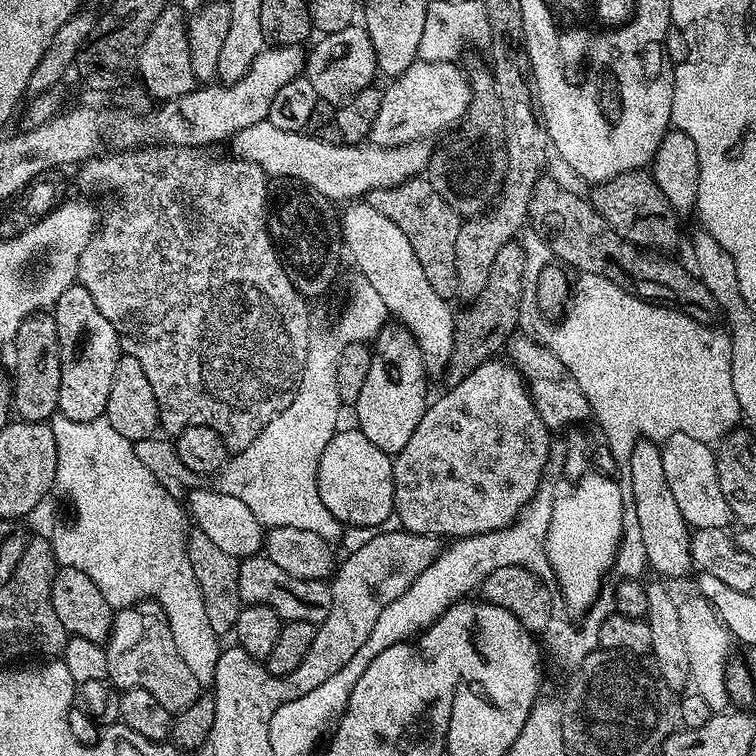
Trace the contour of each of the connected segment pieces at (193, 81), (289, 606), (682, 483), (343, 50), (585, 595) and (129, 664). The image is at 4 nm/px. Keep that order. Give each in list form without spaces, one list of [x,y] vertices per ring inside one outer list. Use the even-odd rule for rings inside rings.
[[[165,3],[162,14],[158,14],[158,22],[150,26],[150,34],[146,34],[146,42],[142,42],[137,55],[135,67],[140,68],[140,76],[144,79],[144,88],[152,96],[157,96],[157,101],[173,100],[197,87],[198,81],[191,70],[190,46],[188,45],[188,30],[186,27],[186,16],[179,3]]]
[[[263,554],[250,556],[239,561],[240,598],[244,604],[265,604],[280,615],[281,620],[297,620],[319,625],[330,613],[331,590],[322,580],[294,578],[294,574],[286,574],[282,566],[274,566],[270,558]]]
[[[671,433],[668,441],[662,444],[662,467],[666,469],[666,482],[670,482],[670,491],[678,501],[678,510],[682,510],[682,518],[693,529],[714,528],[727,529],[734,517],[722,490],[718,486],[716,473],[716,452],[698,438],[690,438],[690,434]]]
[[[353,22],[346,26],[346,30],[329,32],[319,37],[320,41],[313,46],[312,52],[306,56],[306,75],[310,86],[314,86],[317,101],[333,106],[345,104],[350,98],[354,98],[362,90],[373,87],[375,76],[378,76],[376,67],[376,51],[370,42],[370,34],[359,23]]]
[[[592,472],[582,474],[575,484],[577,485],[568,494],[557,499],[555,497],[551,501],[551,518],[544,548],[547,550],[547,557],[550,558],[555,583],[558,582],[560,586],[563,603],[574,608],[583,608],[592,606],[599,599],[597,596],[602,580],[606,572],[608,574],[613,567],[626,529],[626,494],[625,491],[623,494],[612,479]]]
[[[129,606],[119,609],[112,618],[112,630],[106,641],[108,654],[107,679],[117,684],[117,689],[141,688],[150,690],[162,706],[178,713],[190,706],[202,695],[202,686],[194,678],[190,666],[174,646],[174,634],[170,634],[168,619],[163,612],[143,612],[143,607]]]

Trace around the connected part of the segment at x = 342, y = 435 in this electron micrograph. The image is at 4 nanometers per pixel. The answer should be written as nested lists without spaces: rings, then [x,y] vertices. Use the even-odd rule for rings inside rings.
[[[355,427],[337,430],[318,462],[318,492],[324,506],[344,526],[353,524],[356,528],[375,529],[394,512],[392,502],[393,457],[378,450],[366,434]]]

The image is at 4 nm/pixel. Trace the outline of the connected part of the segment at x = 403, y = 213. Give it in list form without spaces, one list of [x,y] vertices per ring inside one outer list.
[[[413,178],[389,188],[372,189],[366,197],[366,203],[374,206],[374,210],[386,214],[386,218],[390,218],[390,222],[394,222],[398,230],[406,234],[406,238],[410,238],[410,246],[414,246],[414,254],[418,254],[418,262],[422,262],[422,270],[426,270],[430,286],[434,286],[434,290],[438,290],[444,300],[451,301],[458,293],[458,266],[454,266],[454,242],[458,242],[462,218],[442,198],[442,194],[438,194],[438,190],[434,190],[434,186],[426,178]]]

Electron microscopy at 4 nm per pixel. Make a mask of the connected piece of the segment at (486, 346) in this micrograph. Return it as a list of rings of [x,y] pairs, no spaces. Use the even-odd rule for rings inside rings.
[[[517,241],[507,243],[494,256],[490,266],[489,281],[482,294],[471,301],[462,314],[457,315],[455,346],[452,351],[452,363],[448,366],[446,380],[449,385],[462,382],[470,370],[482,362],[493,359],[507,345],[519,325],[520,306],[524,299],[525,252]]]

